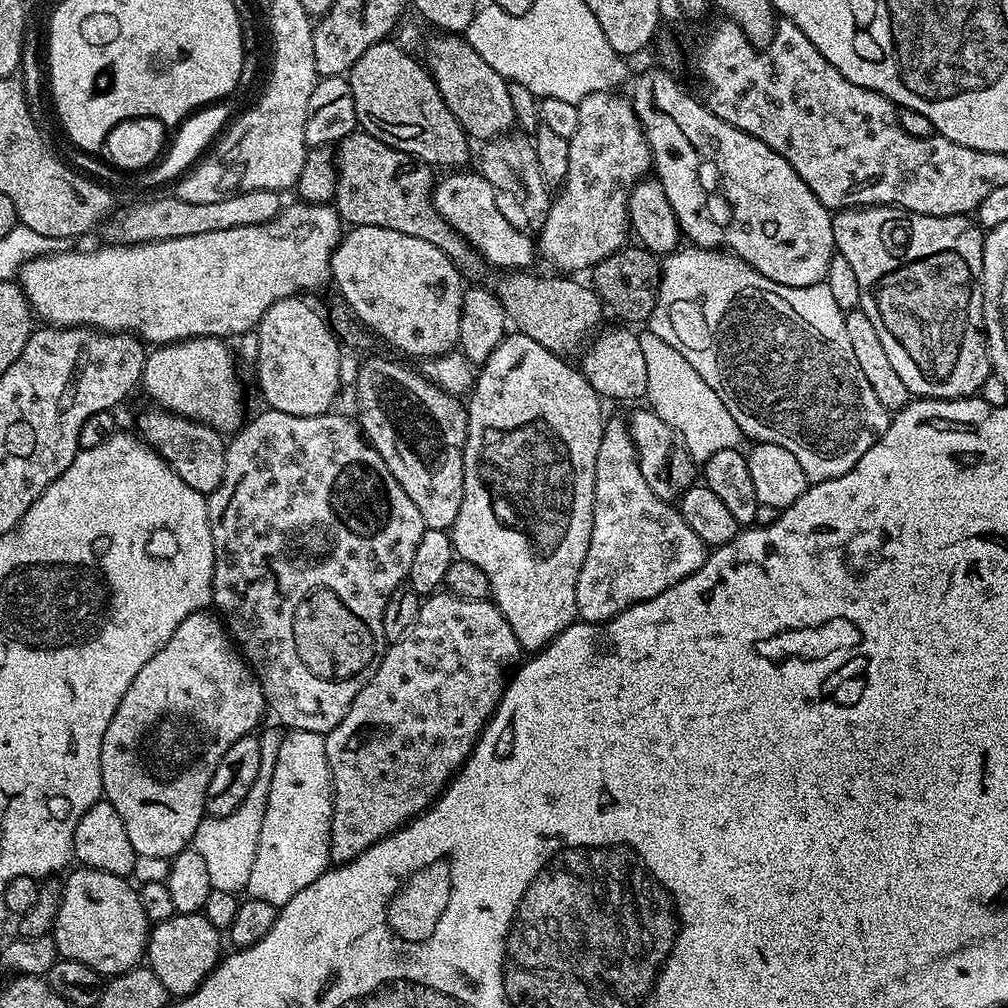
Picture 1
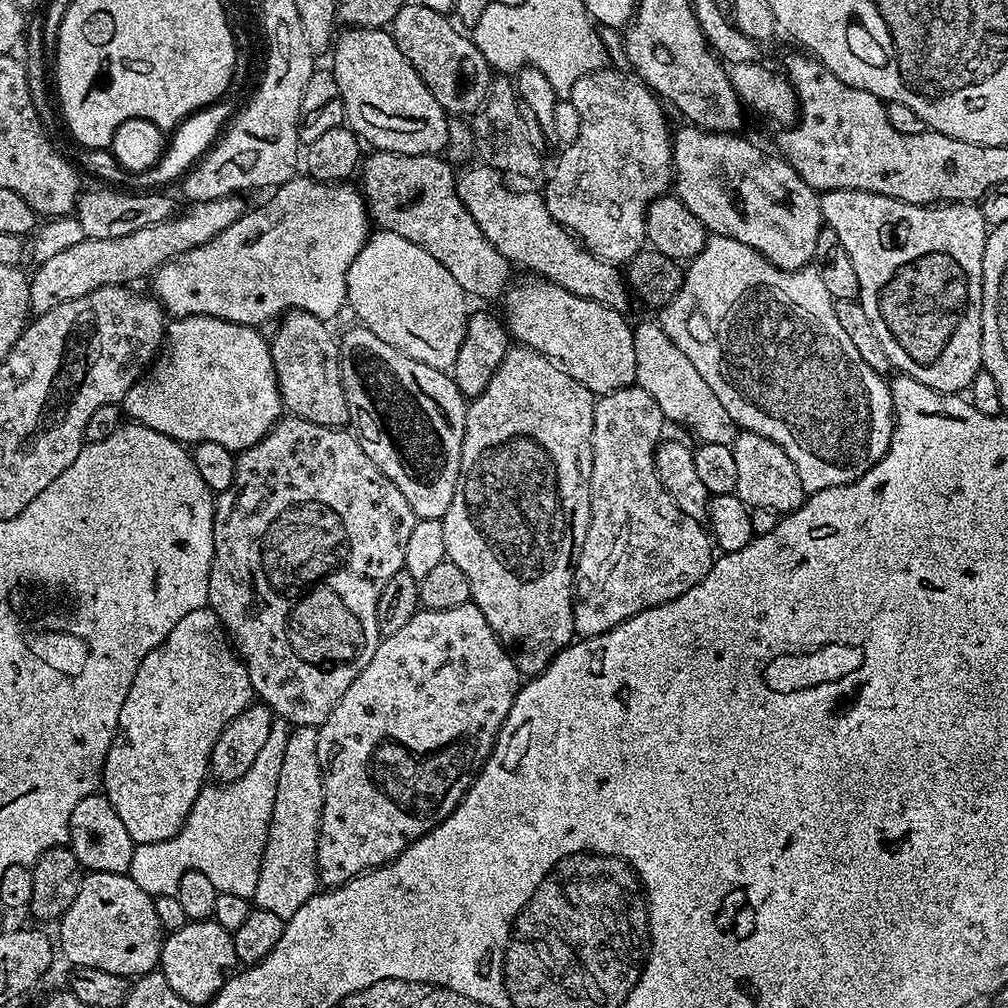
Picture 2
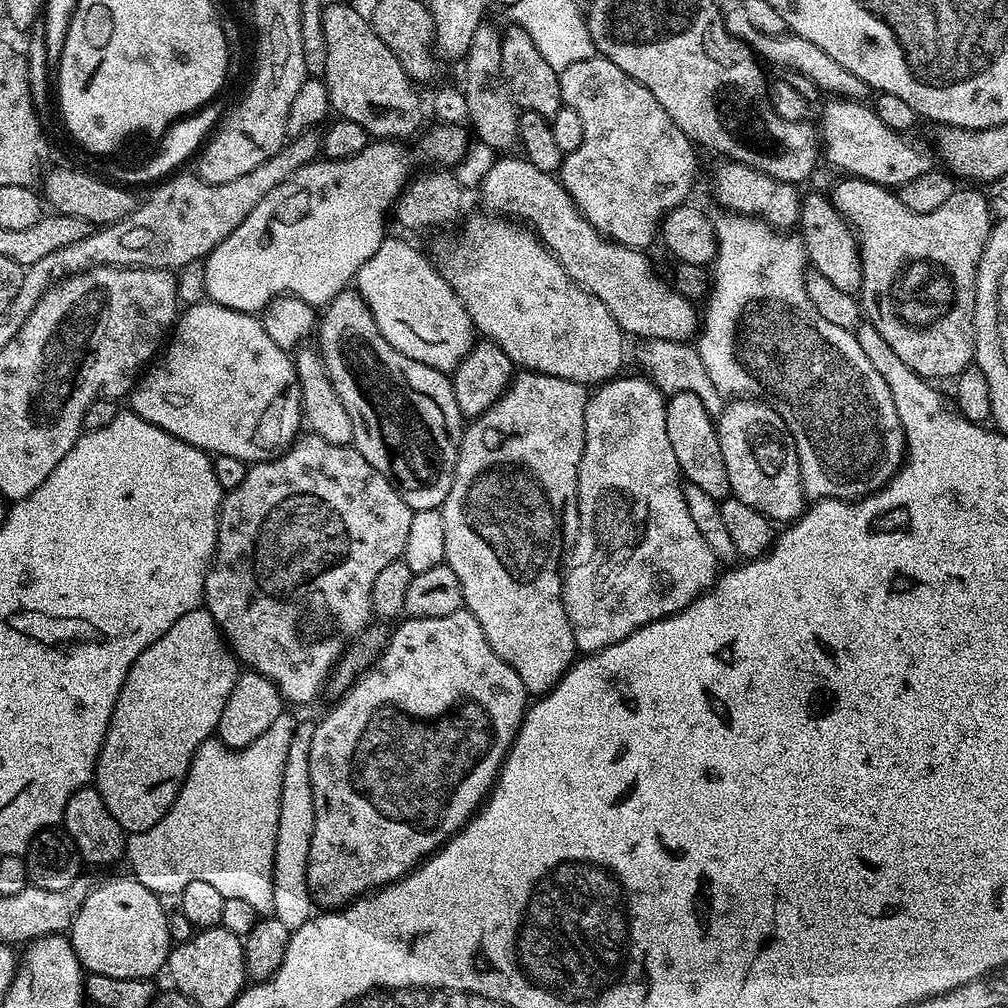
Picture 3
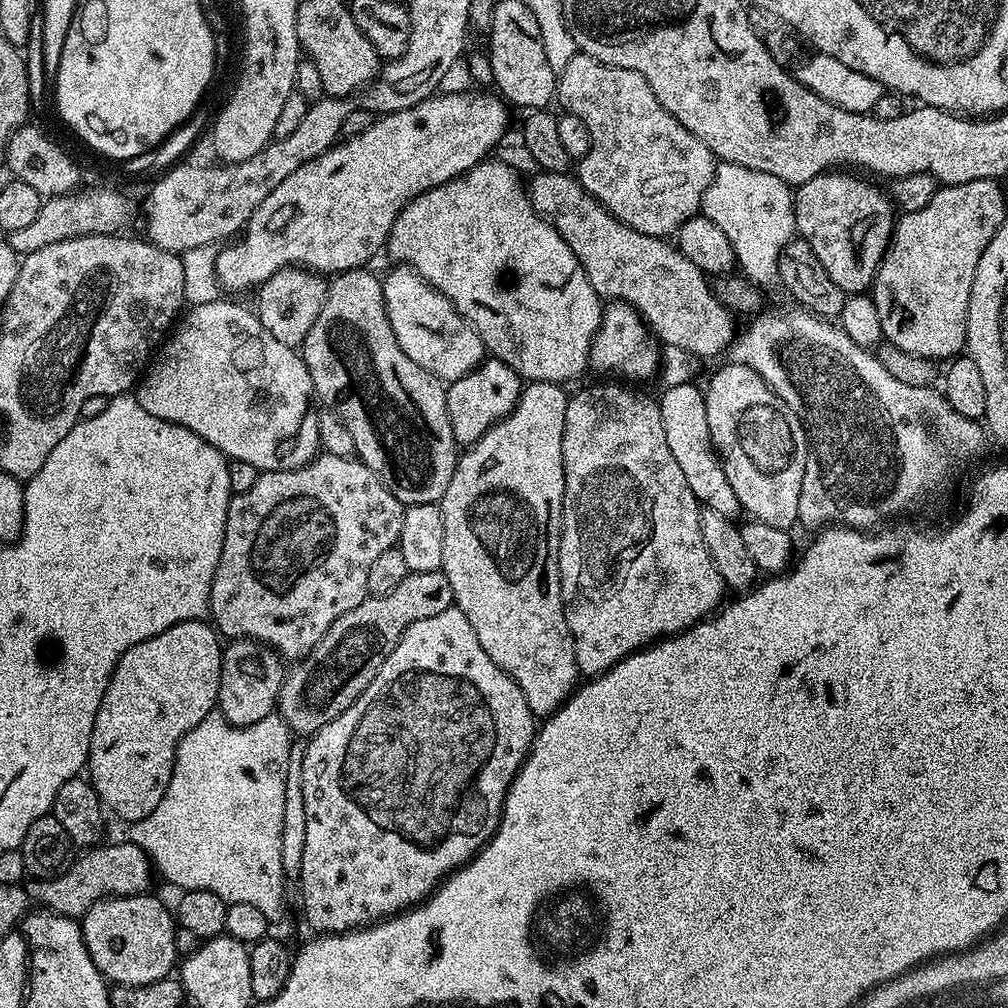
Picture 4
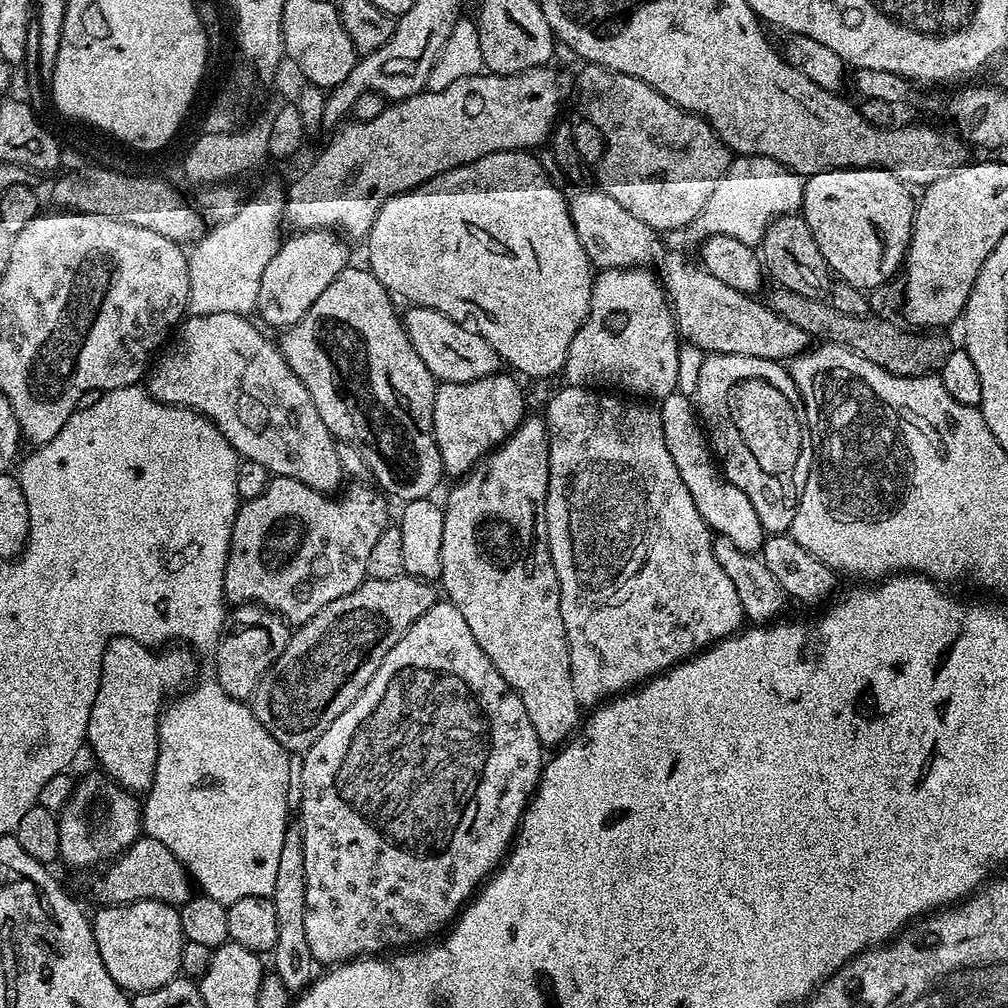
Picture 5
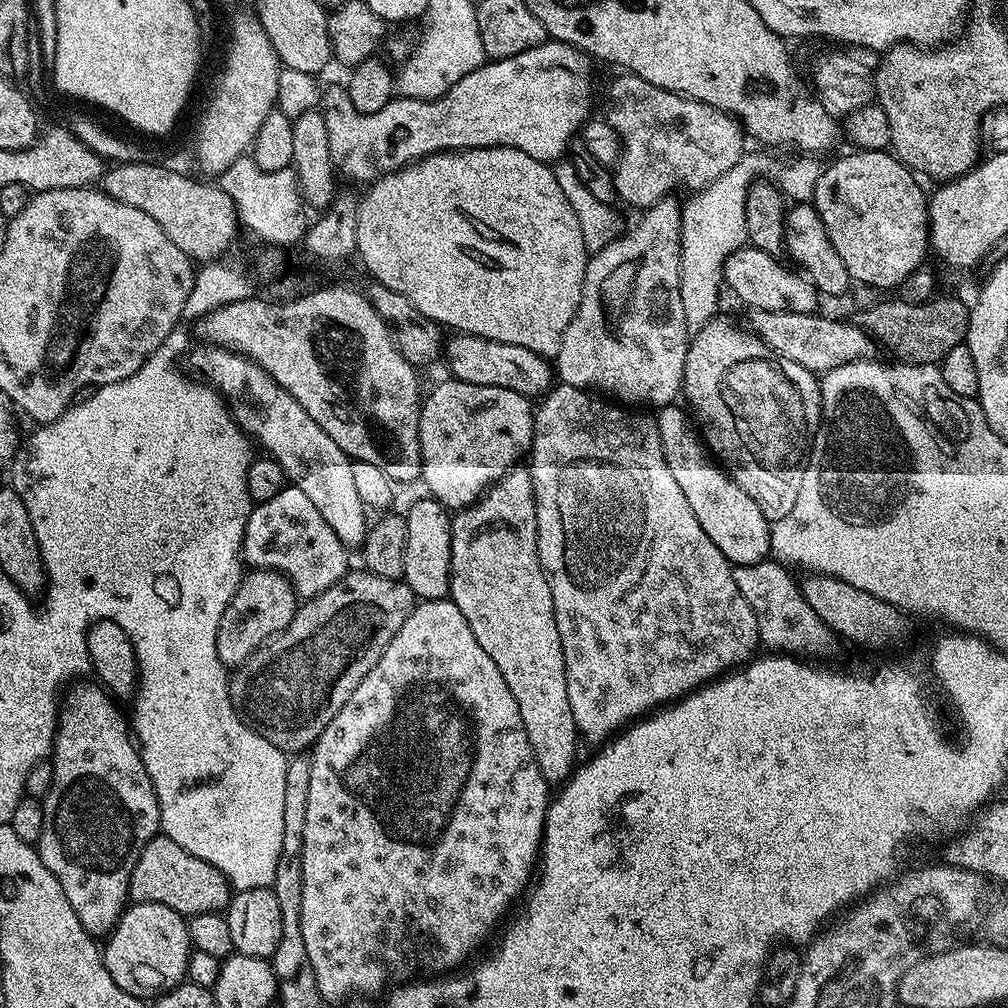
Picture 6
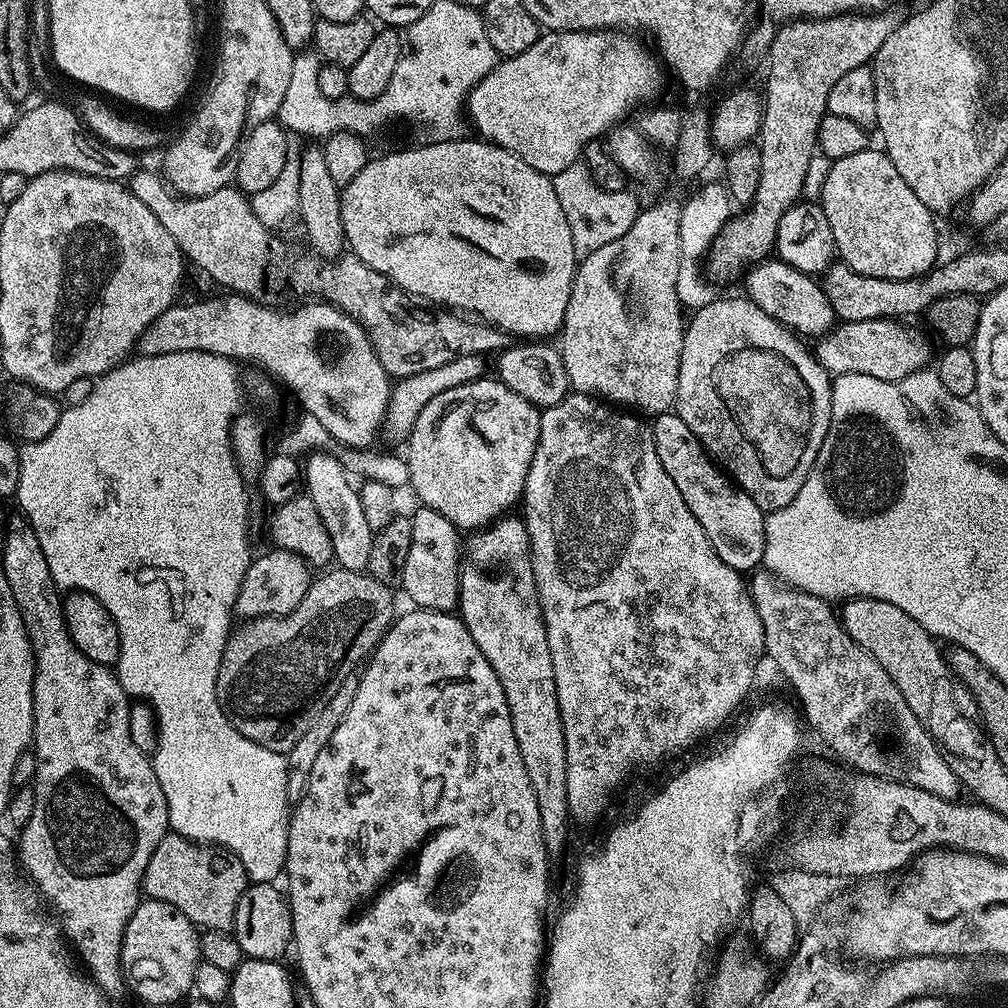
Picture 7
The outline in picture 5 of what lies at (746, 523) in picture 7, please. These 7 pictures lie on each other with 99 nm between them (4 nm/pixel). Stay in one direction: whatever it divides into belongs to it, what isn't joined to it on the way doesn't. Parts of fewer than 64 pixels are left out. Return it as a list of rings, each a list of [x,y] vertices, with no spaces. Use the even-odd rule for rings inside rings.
[[[672,392],[658,404],[662,430],[666,434],[666,450],[670,450],[670,458],[674,458],[674,466],[678,466],[678,475],[682,477],[686,490],[690,490],[690,498],[694,498],[698,514],[702,514],[713,533],[722,538],[730,538],[730,542],[734,542],[738,550],[759,553],[766,533],[762,522],[758,522],[758,513],[754,510],[750,498],[746,498],[746,494],[742,494],[742,490],[738,490],[734,482],[724,477],[724,469],[720,467],[710,447],[696,405],[689,397],[687,400],[682,392]]]

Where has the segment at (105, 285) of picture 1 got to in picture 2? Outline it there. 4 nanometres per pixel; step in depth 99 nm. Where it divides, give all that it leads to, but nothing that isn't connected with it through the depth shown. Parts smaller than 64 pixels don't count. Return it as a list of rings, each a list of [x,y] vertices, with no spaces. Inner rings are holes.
[[[307,174],[293,176],[269,195],[273,196],[265,202],[264,208],[247,211],[238,218],[238,222],[234,222],[234,226],[226,226],[226,230],[210,242],[157,268],[154,273],[156,299],[172,318],[217,316],[239,324],[264,326],[267,320],[275,321],[293,308],[303,308],[319,320],[332,322],[346,308],[346,278],[350,262],[358,258],[358,250],[362,250],[370,235],[370,217],[364,193],[359,187],[352,186],[348,182],[313,180]]]

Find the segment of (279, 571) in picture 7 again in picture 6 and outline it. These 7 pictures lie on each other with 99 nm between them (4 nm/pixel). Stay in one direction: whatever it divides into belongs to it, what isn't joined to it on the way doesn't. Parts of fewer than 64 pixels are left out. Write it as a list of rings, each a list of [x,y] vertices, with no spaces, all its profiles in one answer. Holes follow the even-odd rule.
[[[258,568],[249,571],[236,588],[234,598],[222,614],[218,630],[218,658],[228,670],[235,670],[243,664],[250,654],[272,639],[294,618],[298,607],[298,597],[290,581],[280,572],[271,572],[269,568]]]

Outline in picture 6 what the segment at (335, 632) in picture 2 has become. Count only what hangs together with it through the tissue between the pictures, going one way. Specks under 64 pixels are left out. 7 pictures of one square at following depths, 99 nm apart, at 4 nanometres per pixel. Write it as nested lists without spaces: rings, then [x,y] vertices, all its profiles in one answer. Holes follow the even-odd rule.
[[[285,486],[274,498],[266,498],[266,502],[256,504],[246,522],[244,531],[244,541],[242,542],[242,560],[249,569],[269,568],[271,572],[280,572],[292,584],[292,589],[297,597],[311,598],[322,594],[330,586],[334,586],[350,570],[348,564],[349,549],[330,530],[330,525],[326,523],[326,518],[318,514],[314,502],[302,494],[302,490]]]

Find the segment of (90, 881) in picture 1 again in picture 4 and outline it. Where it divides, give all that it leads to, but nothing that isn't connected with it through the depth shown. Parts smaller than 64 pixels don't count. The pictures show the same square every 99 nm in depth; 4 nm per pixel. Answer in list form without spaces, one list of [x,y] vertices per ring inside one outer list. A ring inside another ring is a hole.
[[[153,894],[114,896],[98,900],[82,918],[86,950],[105,981],[113,985],[149,984],[165,979],[177,967],[174,938],[177,923],[173,913]]]

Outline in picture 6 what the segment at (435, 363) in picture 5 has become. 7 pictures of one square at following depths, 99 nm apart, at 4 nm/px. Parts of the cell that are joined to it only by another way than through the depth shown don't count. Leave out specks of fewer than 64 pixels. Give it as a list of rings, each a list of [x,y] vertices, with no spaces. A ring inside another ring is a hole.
[[[467,334],[453,335],[453,340],[447,341],[443,349],[443,359],[448,359],[448,368],[455,379],[462,382],[470,382],[478,386],[502,386],[506,390],[514,390],[518,394],[529,398],[540,398],[553,387],[554,368],[545,357],[538,355],[537,352],[526,350],[526,346],[510,346],[502,342],[487,340],[481,336],[469,336]]]

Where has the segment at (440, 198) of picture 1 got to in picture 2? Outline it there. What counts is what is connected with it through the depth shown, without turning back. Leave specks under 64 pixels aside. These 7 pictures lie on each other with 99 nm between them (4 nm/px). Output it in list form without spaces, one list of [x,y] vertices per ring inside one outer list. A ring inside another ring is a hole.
[[[477,163],[477,168],[460,172],[456,189],[474,222],[490,241],[513,265],[528,268],[529,273],[578,294],[582,298],[596,300],[617,310],[627,309],[630,289],[621,269],[607,260],[600,260],[588,251],[567,228],[546,210],[544,197],[539,191],[515,192],[507,188],[505,177],[489,164]]]

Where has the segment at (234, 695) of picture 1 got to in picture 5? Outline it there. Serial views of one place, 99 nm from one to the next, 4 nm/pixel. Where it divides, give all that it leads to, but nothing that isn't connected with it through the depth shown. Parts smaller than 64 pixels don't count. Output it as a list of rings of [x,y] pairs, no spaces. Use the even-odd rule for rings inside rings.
[[[116,636],[106,646],[102,654],[102,678],[90,710],[86,744],[89,749],[92,747],[100,763],[99,771],[127,792],[147,793],[154,782],[160,713],[169,698],[197,679],[195,658],[187,647],[168,646],[157,650],[129,636]]]

